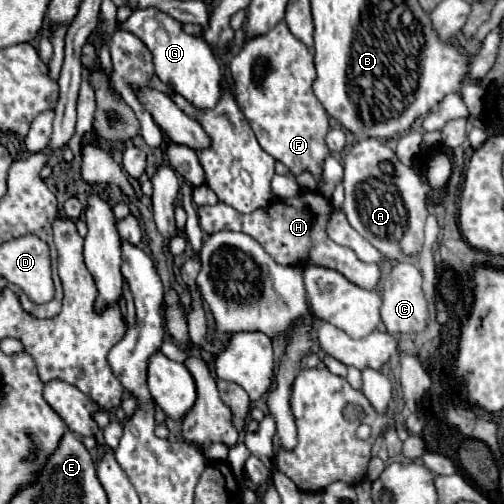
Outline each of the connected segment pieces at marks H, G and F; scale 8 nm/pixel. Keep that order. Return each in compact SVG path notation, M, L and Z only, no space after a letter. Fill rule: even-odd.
M302 192L298 198L286 198L282 202L274 202L268 208L260 208L250 214L242 214L232 206L218 202L216 206L200 206L198 218L200 218L200 228L208 234L216 234L220 230L232 230L252 236L262 248L266 248L266 252L278 264L308 266L308 262L316 262L318 266L340 270L340 274L344 274L350 282L366 290L374 290L376 284L380 282L378 264L362 262L358 256L354 256L354 250L338 246L328 238L326 224L330 218L330 206L326 198L318 192Z
M152 8L134 10L132 16L124 24L120 24L120 28L136 34L150 48L150 52L154 54L156 76L168 88L172 88L176 94L184 96L192 106L202 108L202 110L210 110L218 104L218 100L222 96L220 64L214 58L212 48L200 36L190 36L190 34L182 32L180 22L176 22L172 16L168 16L164 12L156 12Z
M280 22L268 34L244 44L240 54L230 62L230 72L236 84L238 108L250 122L260 146L294 176L310 172L320 180L322 164L330 156L324 142L330 130L330 116L312 92L316 68L310 50L290 34L286 22Z

